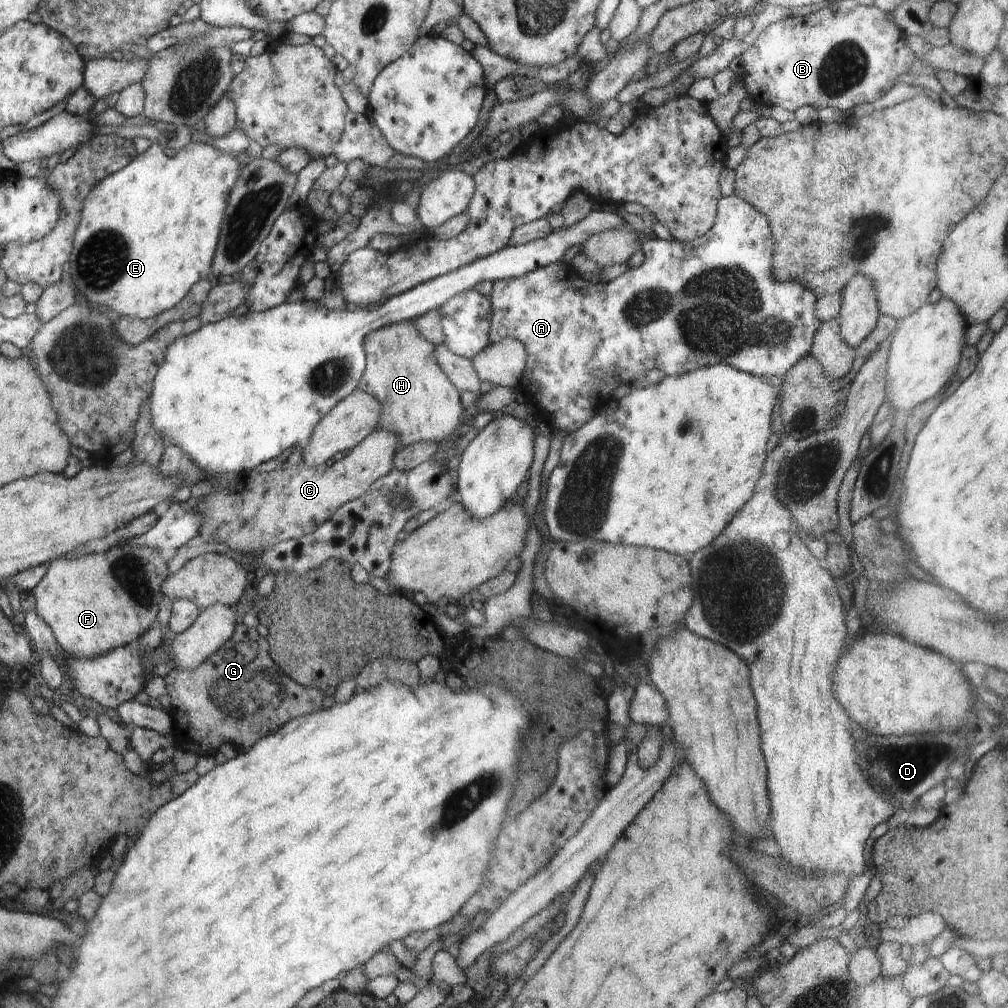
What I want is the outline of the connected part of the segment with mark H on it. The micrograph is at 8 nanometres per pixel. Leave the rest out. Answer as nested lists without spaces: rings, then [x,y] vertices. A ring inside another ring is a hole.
[[[400,321],[395,323],[388,323],[372,332],[369,332],[364,337],[364,344],[367,365],[365,366],[364,374],[360,379],[358,388],[361,391],[369,392],[373,394],[381,403],[382,403],[382,414],[381,414],[381,422],[380,427],[386,428],[389,431],[397,434],[397,437],[401,440],[401,448],[406,445],[417,443],[417,442],[435,442],[436,444],[440,444],[442,441],[445,441],[450,434],[452,434],[452,438],[455,437],[453,432],[456,432],[459,428],[459,424],[462,421],[462,411],[464,410],[462,403],[460,402],[460,397],[458,395],[459,390],[451,383],[451,380],[446,376],[446,373],[443,371],[443,368],[440,368],[440,365],[437,363],[435,359],[435,345],[431,342],[428,342],[419,332],[418,329],[414,326],[414,321]]]

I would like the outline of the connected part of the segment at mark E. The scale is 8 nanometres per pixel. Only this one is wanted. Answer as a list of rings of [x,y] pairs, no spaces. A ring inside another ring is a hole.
[[[190,141],[182,150],[176,151],[176,155],[172,157],[164,153],[161,144],[152,144],[145,152],[138,154],[135,160],[131,161],[126,168],[121,168],[114,174],[103,178],[98,185],[92,188],[92,198],[88,198],[88,206],[83,206],[84,226],[80,226],[80,234],[75,234],[76,250],[71,252],[72,262],[69,262],[68,281],[73,284],[76,290],[88,298],[91,305],[108,306],[114,316],[147,319],[174,308],[192,286],[199,280],[206,279],[211,272],[227,200],[230,191],[240,176],[241,166],[236,157],[219,151],[216,147],[207,143]]]

